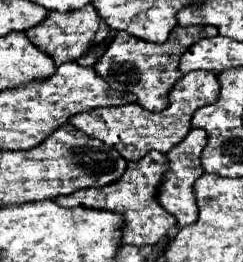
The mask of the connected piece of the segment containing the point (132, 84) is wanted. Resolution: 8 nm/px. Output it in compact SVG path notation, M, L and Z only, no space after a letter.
M176 26L172 30L172 36L168 36L168 40L164 44L152 44L152 42L144 42L136 36L130 36L128 32L116 32L116 36L108 44L106 52L94 64L94 70L102 78L112 80L114 90L132 92L132 94L136 94L136 104L144 106L146 110L160 112L168 104L168 98L166 98L168 90L182 76L182 72L178 70L180 56L196 40L210 38L210 36L216 36L216 34L218 34L218 30L214 26L186 26L186 28Z

